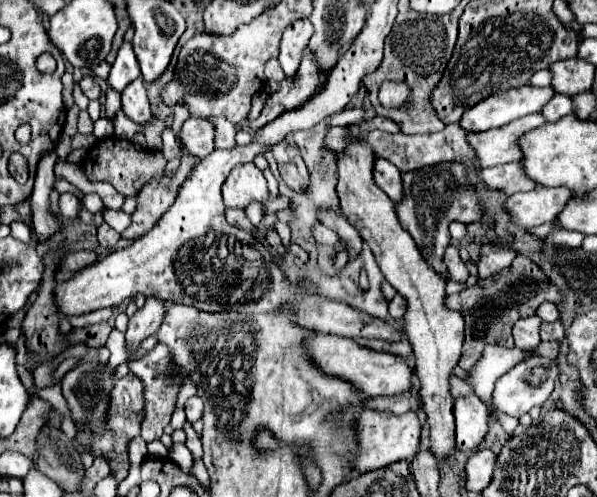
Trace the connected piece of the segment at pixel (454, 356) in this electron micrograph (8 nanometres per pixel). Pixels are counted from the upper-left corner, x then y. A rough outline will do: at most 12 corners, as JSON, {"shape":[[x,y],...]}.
{"shape":[[346,135],[334,151],[340,209],[386,281],[408,299],[404,327],[438,461],[454,449],[464,319],[444,305],[374,153]]}

